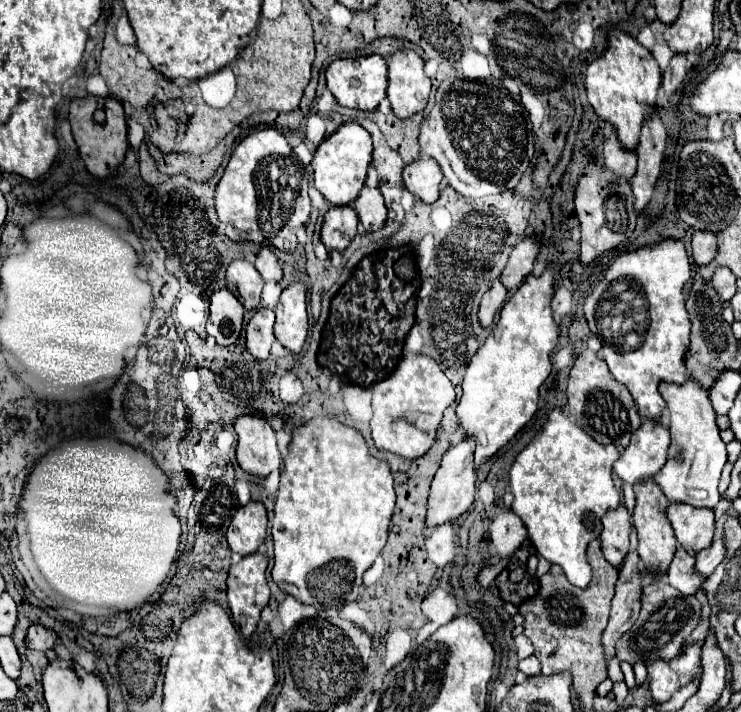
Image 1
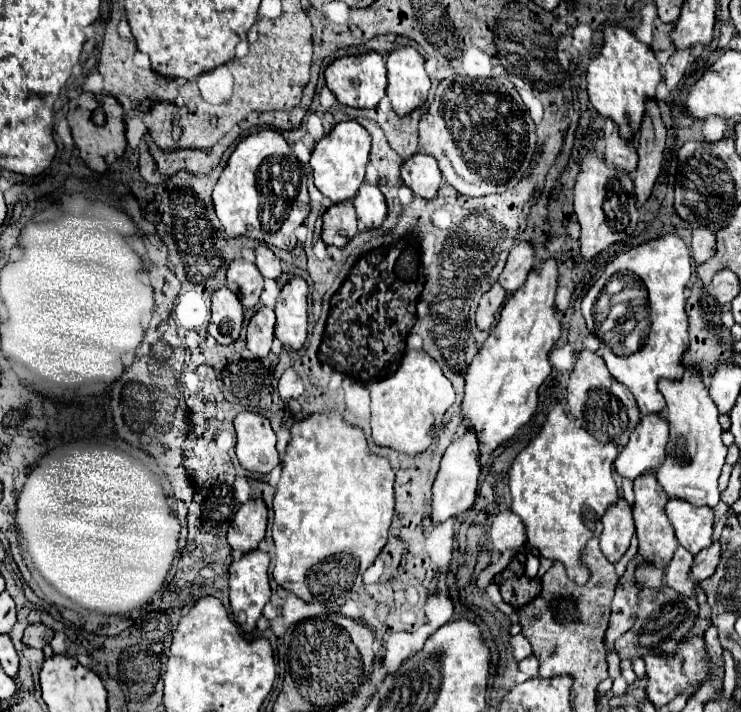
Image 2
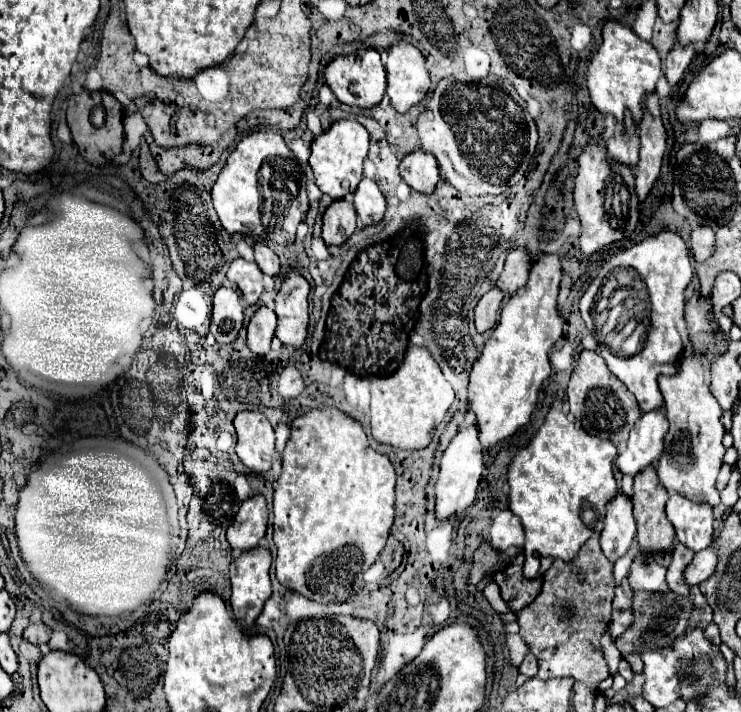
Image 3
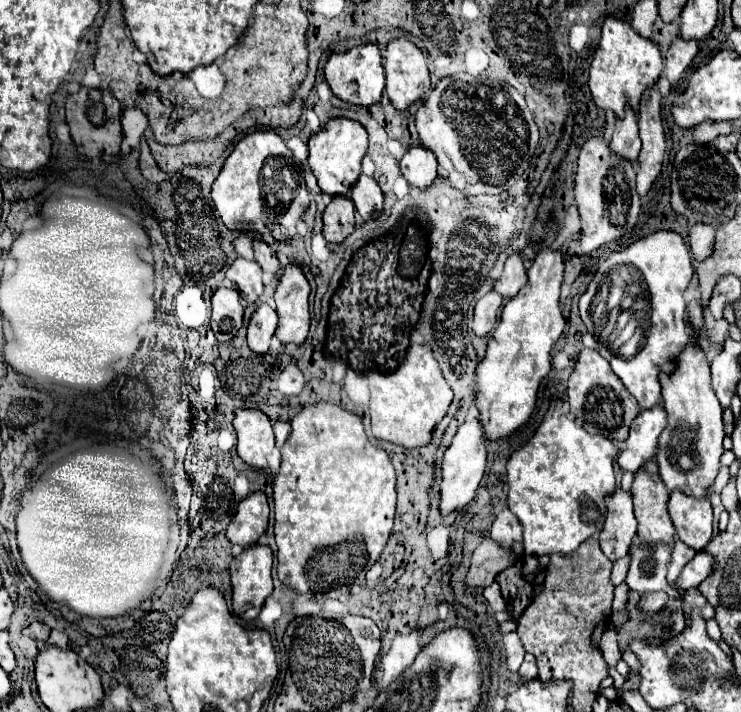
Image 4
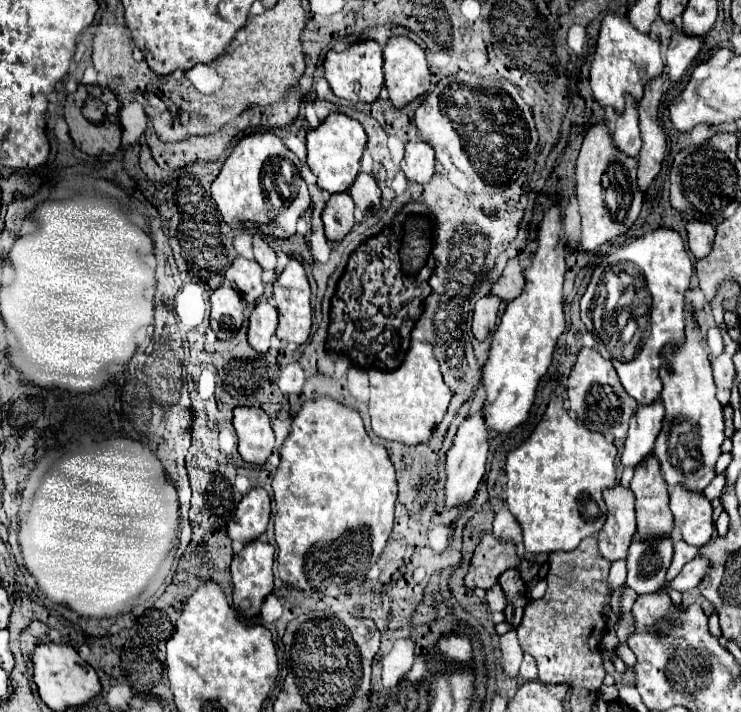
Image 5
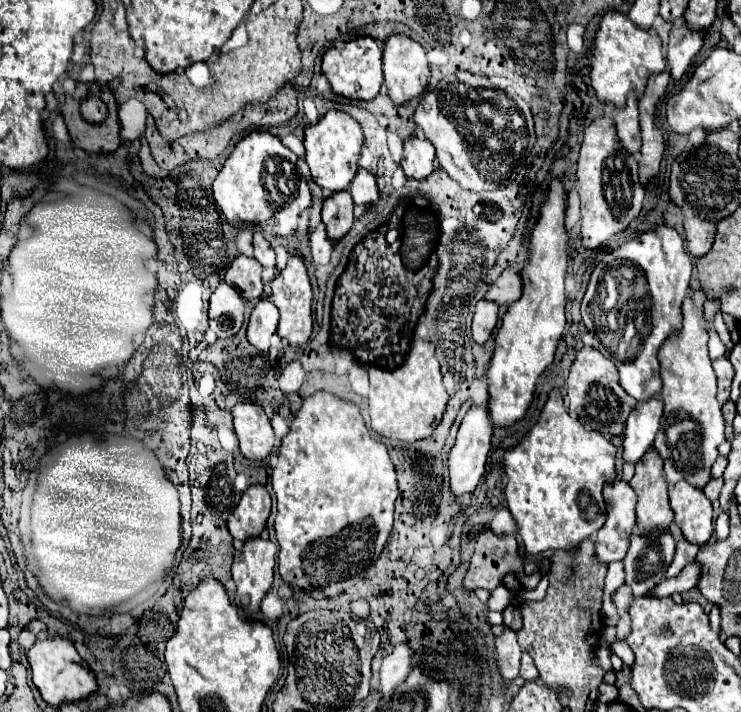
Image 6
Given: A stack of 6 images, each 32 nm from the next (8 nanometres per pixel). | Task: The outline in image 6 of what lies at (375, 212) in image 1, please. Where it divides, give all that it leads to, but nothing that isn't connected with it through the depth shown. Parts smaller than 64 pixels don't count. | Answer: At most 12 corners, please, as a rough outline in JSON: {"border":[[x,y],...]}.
{"border":[[358,168],[348,190],[354,204],[378,204],[374,174]]}

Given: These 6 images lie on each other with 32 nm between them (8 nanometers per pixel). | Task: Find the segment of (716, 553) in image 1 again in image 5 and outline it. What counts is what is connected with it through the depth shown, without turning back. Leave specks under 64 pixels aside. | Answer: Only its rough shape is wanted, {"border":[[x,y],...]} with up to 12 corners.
{"border":[[696,556],[660,592],[686,592],[696,588],[708,562]]}

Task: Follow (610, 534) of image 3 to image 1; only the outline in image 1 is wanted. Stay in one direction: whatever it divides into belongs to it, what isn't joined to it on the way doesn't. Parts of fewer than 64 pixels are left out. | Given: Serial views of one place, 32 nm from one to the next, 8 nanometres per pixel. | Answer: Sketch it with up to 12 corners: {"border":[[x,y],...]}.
{"border":[[624,504],[602,520],[600,544],[618,568],[628,552],[632,516]]}

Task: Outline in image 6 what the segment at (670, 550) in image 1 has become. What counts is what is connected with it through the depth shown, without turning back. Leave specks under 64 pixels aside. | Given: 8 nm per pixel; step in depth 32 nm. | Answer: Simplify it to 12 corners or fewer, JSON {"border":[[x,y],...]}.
{"border":[[654,448],[636,464],[640,532],[668,528],[664,462]]}

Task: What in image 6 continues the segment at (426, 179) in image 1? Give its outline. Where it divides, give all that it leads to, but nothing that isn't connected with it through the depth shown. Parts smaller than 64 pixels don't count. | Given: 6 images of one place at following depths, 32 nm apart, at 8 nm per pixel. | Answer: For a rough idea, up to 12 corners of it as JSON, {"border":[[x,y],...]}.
{"border":[[404,140],[400,166],[408,178],[426,178],[434,168],[432,142]]}

